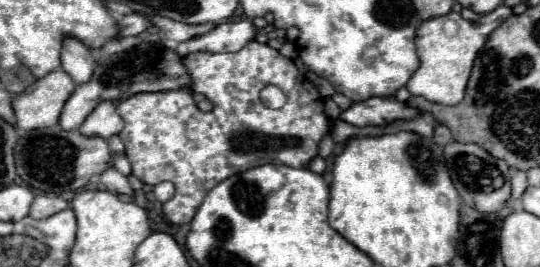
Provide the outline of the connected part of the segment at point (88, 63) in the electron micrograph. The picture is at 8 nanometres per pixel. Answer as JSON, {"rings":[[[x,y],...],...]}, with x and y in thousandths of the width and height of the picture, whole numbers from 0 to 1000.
{"rings":[[[126,139],[115,176],[115,258],[133,288],[141,318],[167,303],[174,273],[174,221],[167,184],[156,176],[144,146]]]}

